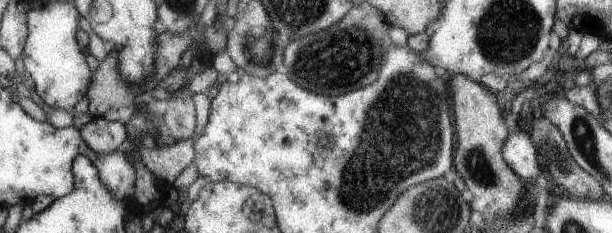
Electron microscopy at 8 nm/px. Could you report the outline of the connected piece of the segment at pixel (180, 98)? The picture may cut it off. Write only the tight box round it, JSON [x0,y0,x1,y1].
[163,86,196,140]

